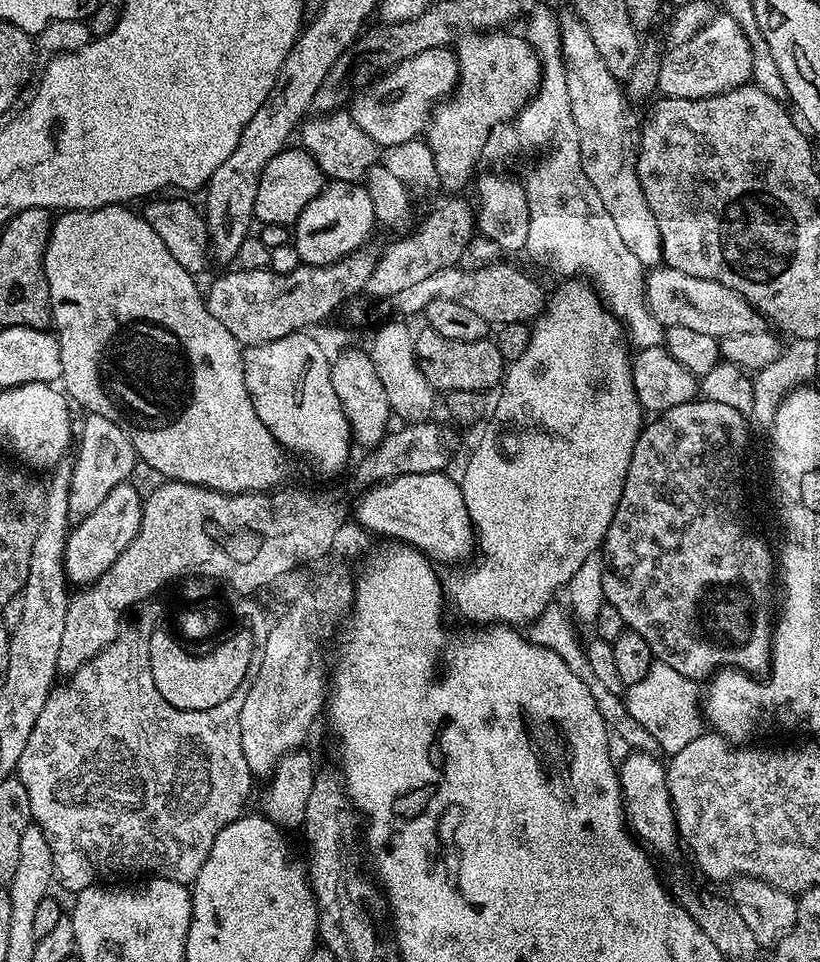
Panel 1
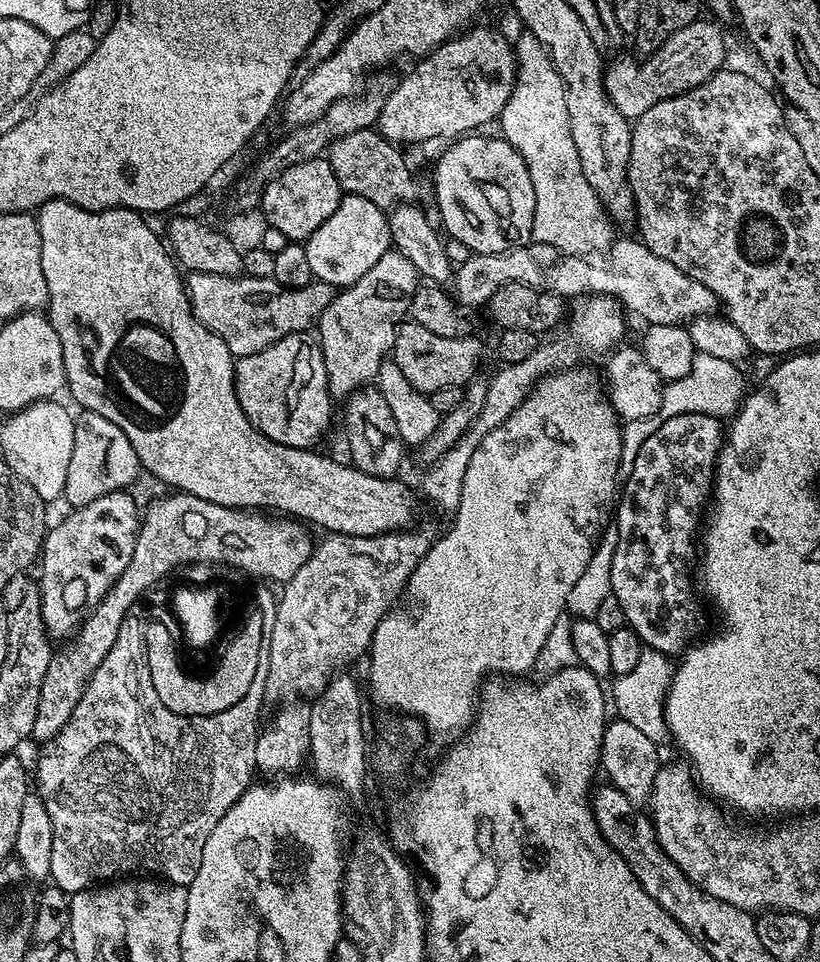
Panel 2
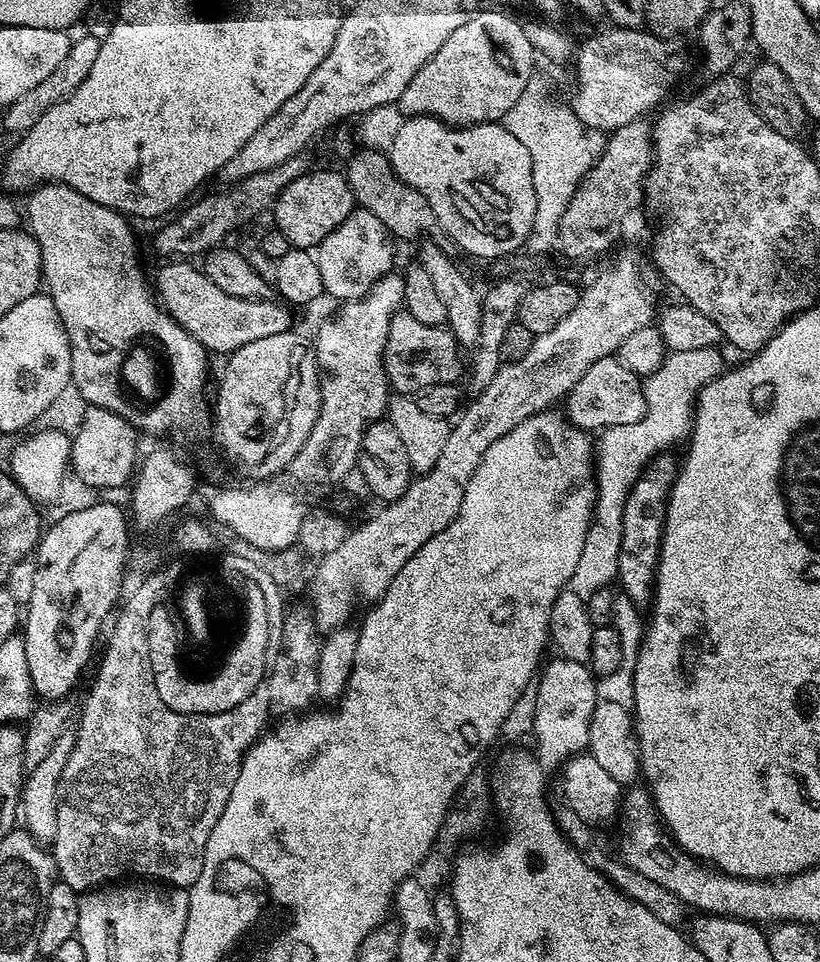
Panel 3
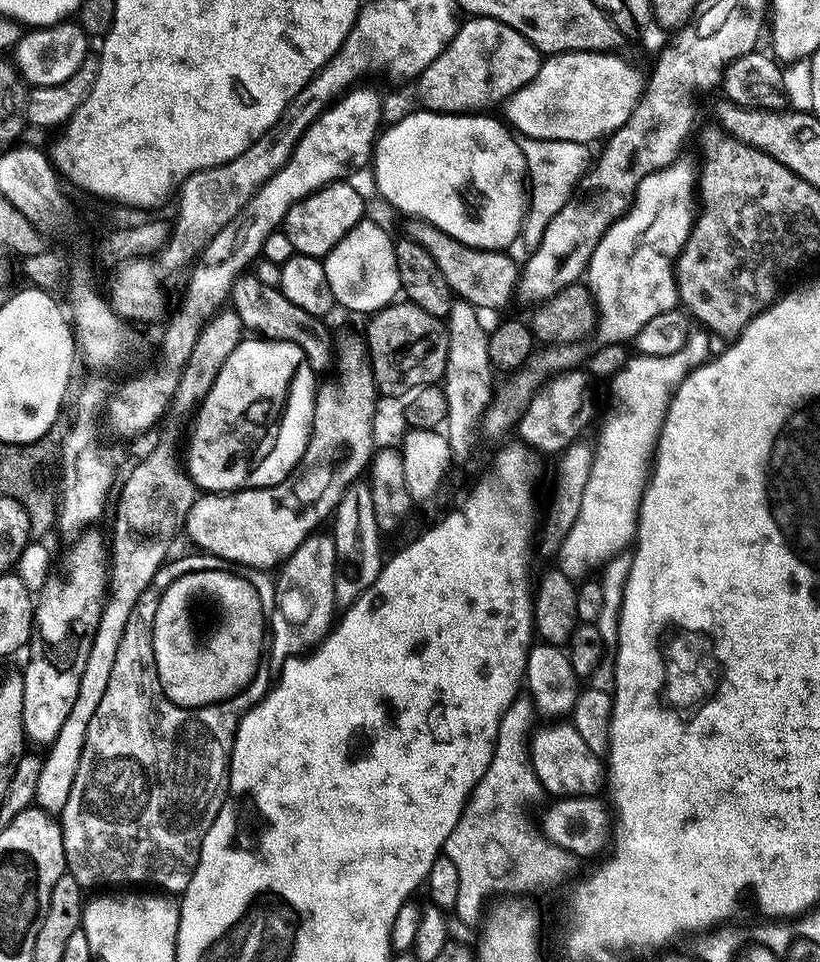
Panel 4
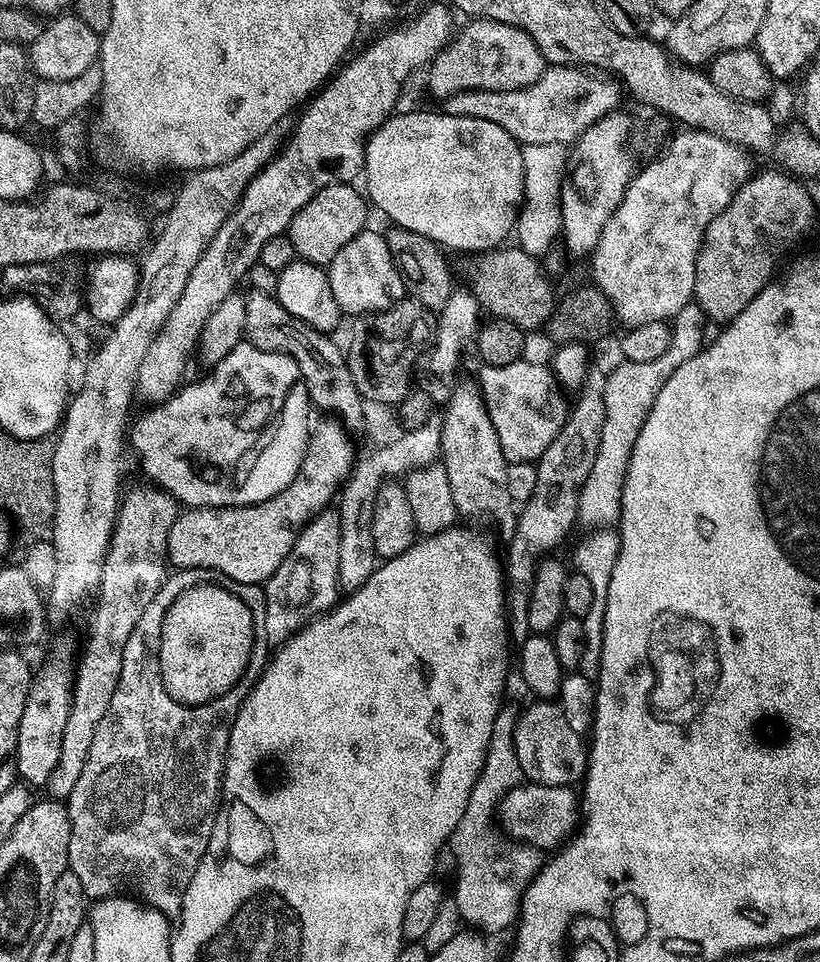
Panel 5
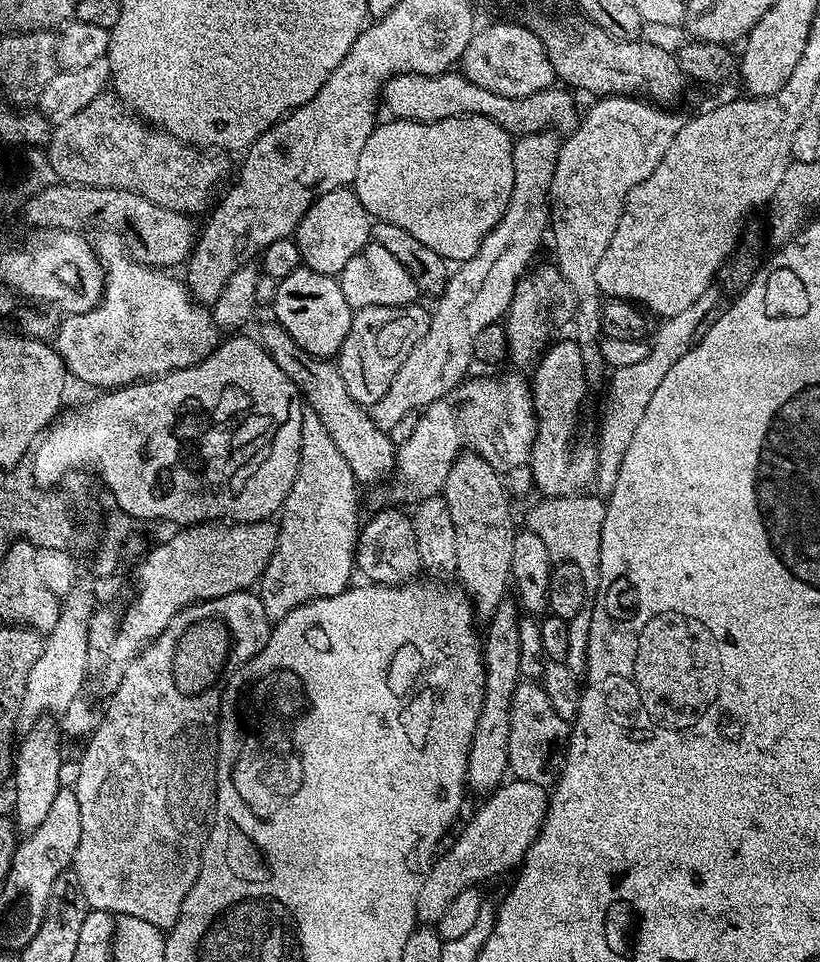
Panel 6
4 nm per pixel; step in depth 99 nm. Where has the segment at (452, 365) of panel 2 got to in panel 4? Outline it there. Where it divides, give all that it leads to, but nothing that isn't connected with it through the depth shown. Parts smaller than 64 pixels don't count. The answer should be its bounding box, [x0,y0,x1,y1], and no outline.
[366,302,448,398]

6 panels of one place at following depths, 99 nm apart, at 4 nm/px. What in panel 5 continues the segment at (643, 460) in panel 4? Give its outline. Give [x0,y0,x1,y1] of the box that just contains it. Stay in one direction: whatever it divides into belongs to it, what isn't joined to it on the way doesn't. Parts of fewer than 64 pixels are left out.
[580,302,706,529]

